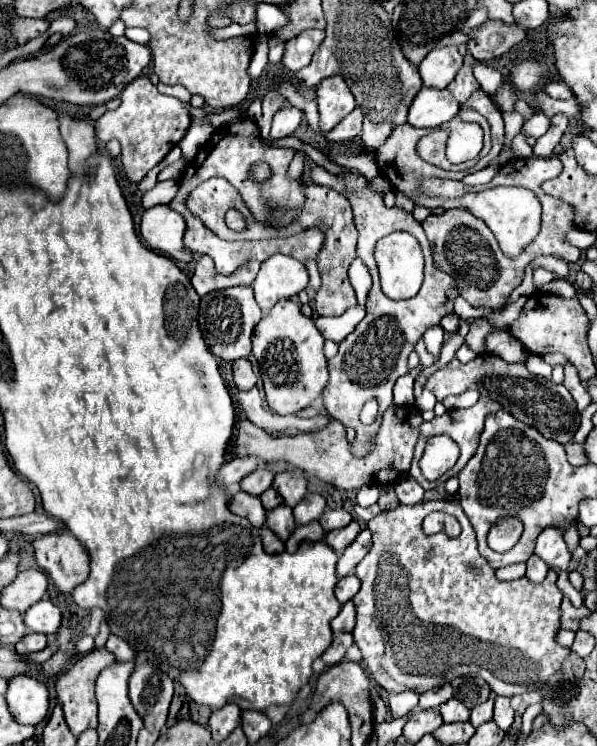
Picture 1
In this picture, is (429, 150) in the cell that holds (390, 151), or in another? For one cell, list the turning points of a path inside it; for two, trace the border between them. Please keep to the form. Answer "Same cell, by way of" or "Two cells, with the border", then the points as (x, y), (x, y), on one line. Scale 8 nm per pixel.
Two cells, with the border (428, 131), (427, 135), (418, 141), (417, 146), (417, 152), (424, 161), (453, 172), (471, 170)

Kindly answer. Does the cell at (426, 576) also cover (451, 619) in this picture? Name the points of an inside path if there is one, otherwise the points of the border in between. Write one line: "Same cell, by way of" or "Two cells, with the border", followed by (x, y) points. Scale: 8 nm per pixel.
Same cell, by way of (439, 605), (459, 612)

